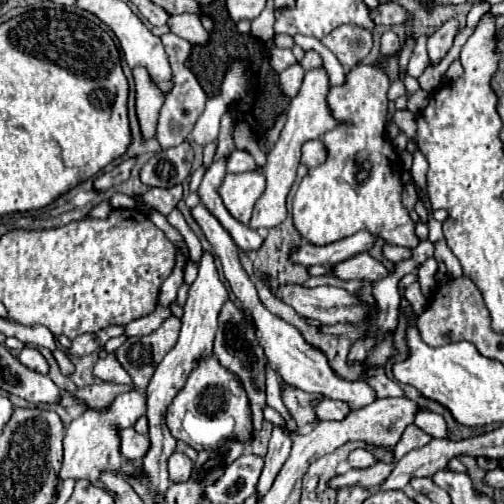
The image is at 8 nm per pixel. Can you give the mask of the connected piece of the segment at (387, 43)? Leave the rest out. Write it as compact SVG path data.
M385 31L385 35L381 37L381 53L383 55L393 55L399 49L399 39L393 31Z

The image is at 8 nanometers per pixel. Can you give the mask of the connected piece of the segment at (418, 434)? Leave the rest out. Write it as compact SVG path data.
M415 425L407 427L407 431L401 437L401 441L393 448L395 460L398 461L413 449L427 445L429 441L431 441L431 437L425 431L421 431L419 427L415 427Z

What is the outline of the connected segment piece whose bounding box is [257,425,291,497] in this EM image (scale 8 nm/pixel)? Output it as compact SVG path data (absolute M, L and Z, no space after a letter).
M273 425L273 435L269 439L269 451L265 455L265 467L263 467L259 485L257 485L259 497L263 497L271 489L271 483L275 475L281 471L283 463L287 461L289 451L291 451L291 437L283 431L281 425Z

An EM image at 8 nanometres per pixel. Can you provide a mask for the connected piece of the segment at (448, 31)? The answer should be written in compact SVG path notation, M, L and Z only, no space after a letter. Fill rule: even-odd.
M449 19L447 23L443 23L435 31L435 35L429 37L429 41L427 41L427 53L429 53L429 61L431 63L437 63L439 59L443 59L447 55L447 51L453 45L455 35L457 35L457 21Z

